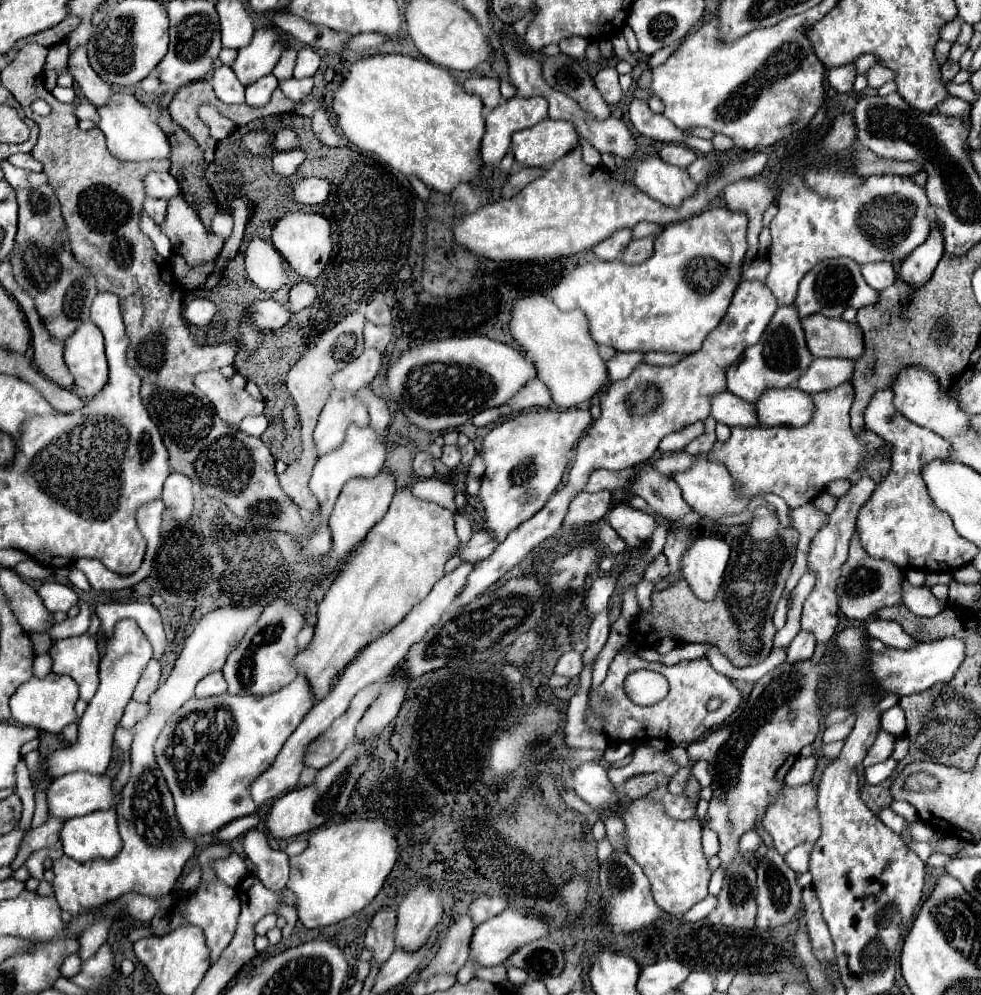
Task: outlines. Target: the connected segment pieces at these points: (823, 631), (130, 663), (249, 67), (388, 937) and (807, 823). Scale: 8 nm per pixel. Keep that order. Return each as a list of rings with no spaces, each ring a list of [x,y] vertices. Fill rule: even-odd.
[[[863,476],[859,482],[851,484],[851,488],[837,498],[837,506],[835,510],[829,514],[827,524],[815,534],[813,542],[811,542],[811,550],[809,550],[809,564],[807,570],[815,574],[815,588],[811,590],[811,594],[807,596],[805,604],[803,604],[803,616],[801,616],[801,630],[811,632],[817,640],[817,644],[825,644],[831,640],[831,636],[835,634],[837,628],[837,594],[835,594],[835,586],[837,586],[837,578],[839,578],[839,570],[843,566],[843,562],[847,560],[847,550],[849,550],[849,542],[851,536],[855,534],[855,522],[857,522],[857,514],[859,508],[869,500],[869,496],[875,492],[877,482],[871,480],[871,476]]]
[[[121,620],[115,626],[115,634],[113,638],[107,640],[105,646],[105,656],[99,664],[99,690],[97,694],[91,698],[85,714],[79,720],[79,736],[77,742],[71,746],[65,746],[61,750],[55,750],[51,756],[47,756],[47,760],[43,762],[45,766],[45,774],[51,778],[51,762],[53,762],[53,778],[65,776],[69,772],[75,770],[87,770],[91,774],[103,774],[109,758],[111,758],[111,746],[113,746],[113,732],[123,716],[123,710],[127,706],[127,702],[133,696],[133,690],[147,666],[147,662],[151,660],[151,644],[149,640],[143,636],[143,632],[139,630],[139,626],[133,620]]]
[[[267,26],[253,34],[253,40],[237,50],[237,58],[231,64],[233,72],[241,80],[241,84],[249,86],[257,82],[261,76],[271,74],[277,60],[281,58],[283,42],[281,32],[275,32],[275,28]]]
[[[381,908],[369,928],[367,928],[367,936],[365,936],[365,948],[373,952],[373,960],[371,964],[381,966],[383,962],[387,962],[387,958],[393,954],[395,950],[395,922],[397,922],[397,912],[395,908]]]
[[[803,784],[797,788],[783,788],[779,798],[767,808],[763,818],[763,828],[773,836],[775,850],[785,856],[791,848],[795,848],[801,842],[815,842],[819,838],[819,812],[815,808],[817,804],[817,786]]]

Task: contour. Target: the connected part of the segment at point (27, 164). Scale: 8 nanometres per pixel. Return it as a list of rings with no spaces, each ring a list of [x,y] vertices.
[[[15,154],[9,158],[9,164],[13,166],[21,166],[21,168],[29,168],[29,170],[41,170],[43,166],[37,164],[37,160],[31,154]]]

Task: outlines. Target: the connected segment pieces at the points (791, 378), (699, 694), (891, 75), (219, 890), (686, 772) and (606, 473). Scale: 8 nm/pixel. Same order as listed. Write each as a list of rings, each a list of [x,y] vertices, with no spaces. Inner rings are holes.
[[[795,304],[779,306],[775,310],[775,316],[771,318],[771,324],[767,324],[759,344],[747,348],[739,362],[735,362],[727,370],[727,390],[747,402],[757,402],[759,396],[769,388],[789,388],[795,386],[799,376],[807,372],[813,356],[807,348],[803,326],[799,312]]]
[[[619,652],[613,658],[603,684],[593,688],[589,694],[591,710],[599,720],[603,720],[603,734],[609,738],[611,744],[621,744],[621,742],[631,742],[631,740],[647,742],[653,738],[663,738],[665,742],[673,742],[673,744],[691,744],[703,738],[709,730],[719,728],[723,722],[727,722],[739,708],[741,700],[743,700],[741,690],[727,676],[719,674],[705,658],[681,662],[675,666],[665,666],[659,662],[647,662],[639,658],[635,652]],[[639,668],[661,672],[669,682],[669,694],[657,706],[649,706],[649,708],[637,706],[635,702],[627,698],[623,690],[625,676]],[[605,696],[609,696],[611,704],[603,704]],[[713,696],[723,698],[723,706],[715,712],[709,712],[707,702]]]
[[[873,66],[873,68],[869,68],[867,78],[869,78],[871,88],[881,88],[885,82],[895,80],[895,73],[891,68],[885,68],[885,66]]]
[[[211,844],[209,848],[203,848],[201,852],[197,852],[197,864],[203,872],[201,876],[201,886],[199,890],[189,896],[189,898],[183,898],[179,900],[173,908],[171,908],[171,922],[169,922],[169,932],[177,928],[177,922],[179,922],[179,916],[183,916],[183,924],[193,924],[193,926],[199,926],[205,934],[205,942],[207,942],[207,948],[211,950],[211,964],[219,958],[219,954],[227,948],[227,944],[231,942],[233,934],[235,934],[235,926],[237,926],[237,918],[239,918],[239,896],[237,896],[237,890],[227,886],[223,880],[219,880],[215,876],[215,872],[211,870],[211,862],[215,860],[223,860],[223,858],[229,858],[231,854],[231,848],[229,846],[223,846],[223,844]]]
[[[681,767],[678,772],[670,779],[668,785],[670,792],[672,792],[674,795],[681,795],[683,792],[683,787],[685,787],[690,775],[690,768]]]
[[[625,468],[623,472],[611,472],[611,470],[595,470],[587,482],[585,492],[595,493],[601,490],[609,490],[613,493],[621,488],[627,488],[627,484],[633,480],[637,474],[637,468]]]

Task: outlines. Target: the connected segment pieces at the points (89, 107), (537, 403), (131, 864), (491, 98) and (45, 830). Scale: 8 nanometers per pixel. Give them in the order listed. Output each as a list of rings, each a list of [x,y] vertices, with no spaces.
[[[79,104],[77,110],[75,110],[75,116],[77,116],[79,120],[89,118],[89,120],[93,120],[93,122],[99,122],[99,114],[97,114],[97,108],[95,108],[93,104]]]
[[[535,378],[509,400],[509,406],[515,412],[529,410],[529,408],[549,408],[553,406],[553,400],[549,388],[539,378]]]
[[[227,606],[209,612],[205,618],[197,622],[195,630],[185,640],[185,648],[177,658],[169,678],[149,696],[147,700],[149,712],[145,718],[141,718],[135,724],[135,736],[131,744],[131,776],[121,790],[121,800],[115,806],[119,834],[123,838],[121,852],[111,860],[95,858],[85,864],[79,864],[69,856],[61,856],[53,864],[55,898],[59,906],[71,912],[73,916],[89,908],[117,900],[127,892],[161,898],[173,890],[185,862],[195,854],[195,844],[183,838],[179,830],[173,796],[157,766],[153,744],[159,732],[163,730],[163,726],[167,724],[169,716],[173,716],[181,704],[185,704],[195,696],[193,694],[195,684],[203,676],[223,668],[227,656],[231,654],[231,648],[235,648],[241,642],[243,632],[247,632],[247,628],[257,622],[261,612],[263,612],[261,606],[251,606],[251,608]]]
[[[475,76],[475,78],[465,80],[463,86],[465,86],[467,92],[481,96],[487,110],[495,108],[501,102],[501,92],[499,92],[499,80],[497,78],[479,78],[479,76]]]
[[[49,816],[49,820],[39,826],[39,828],[31,828],[27,832],[27,836],[23,838],[23,844],[13,860],[13,870],[17,870],[19,866],[23,866],[25,858],[35,852],[35,850],[41,850],[41,848],[59,848],[61,842],[59,842],[59,830],[63,826],[63,820],[55,818],[55,816]]]

